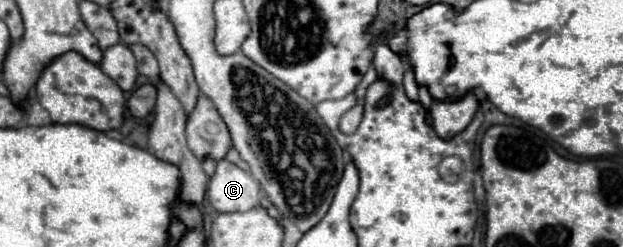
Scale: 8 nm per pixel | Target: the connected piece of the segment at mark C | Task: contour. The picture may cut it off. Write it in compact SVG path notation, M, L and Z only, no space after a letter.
M220 159L208 183L208 201L218 213L242 213L258 205L260 185L244 169Z

